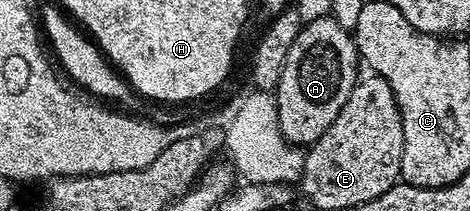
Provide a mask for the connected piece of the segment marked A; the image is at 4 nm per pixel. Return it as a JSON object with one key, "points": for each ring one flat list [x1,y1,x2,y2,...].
{"points":[[319,18,301,25,290,52,286,52,286,64,274,91,278,124,286,141,297,148,307,148,334,124,334,116,338,116,346,96,356,87,356,62,358,51,353,35,340,27,335,18]]}

